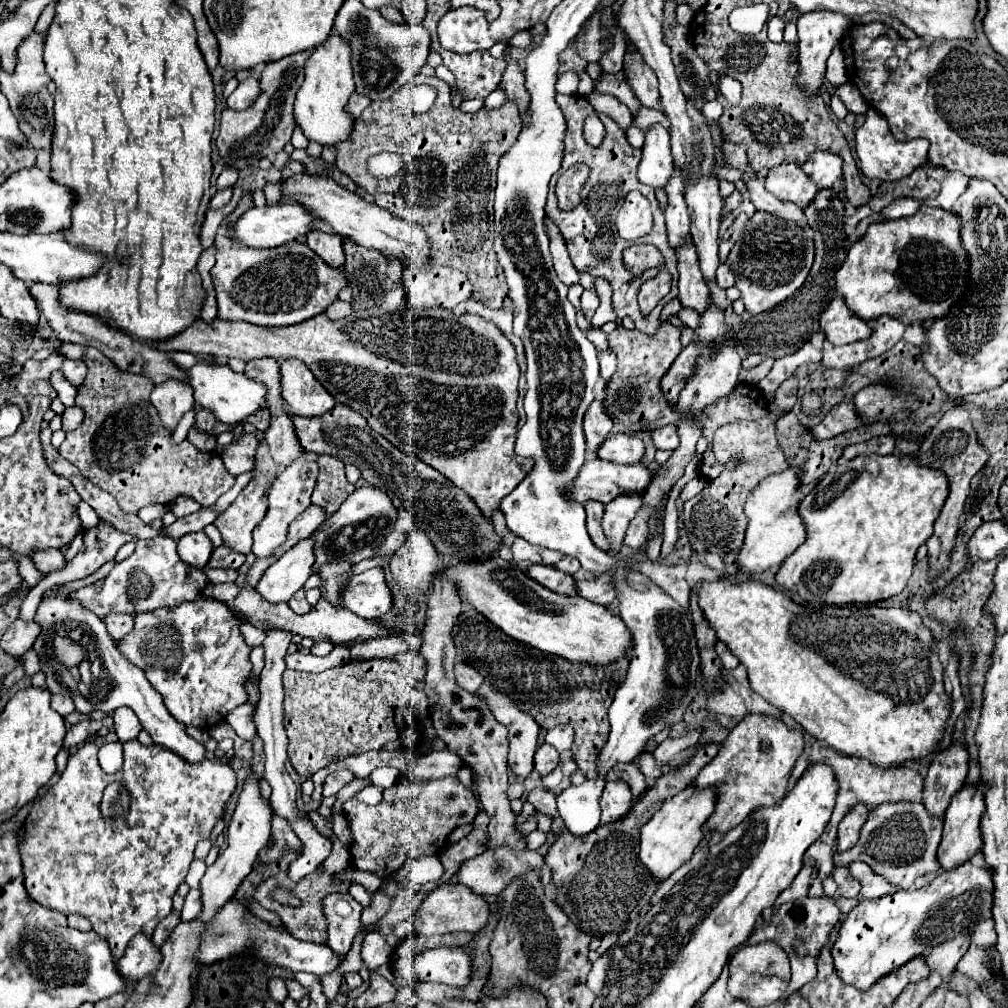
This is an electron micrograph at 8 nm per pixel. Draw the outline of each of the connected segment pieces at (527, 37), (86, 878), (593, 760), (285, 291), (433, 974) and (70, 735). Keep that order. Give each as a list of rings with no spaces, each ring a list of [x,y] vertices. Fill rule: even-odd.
[[[521,30],[511,38],[511,46],[517,46],[517,48],[527,48],[531,46],[531,42],[533,42],[533,34],[529,30]]]
[[[111,730],[107,736],[97,738],[93,744],[85,744],[69,756],[67,768],[59,782],[53,784],[41,800],[33,802],[31,812],[23,824],[23,838],[19,840],[19,856],[23,862],[25,888],[29,898],[65,916],[81,914],[89,918],[93,930],[109,942],[115,960],[123,956],[127,942],[133,936],[151,936],[155,926],[171,914],[171,898],[179,884],[185,882],[197,842],[211,836],[215,824],[221,820],[223,806],[237,784],[235,774],[227,764],[207,760],[193,766],[163,746],[143,746],[139,740],[123,742],[123,764],[129,768],[123,768],[115,774],[105,774],[99,766],[97,752],[103,744],[117,740],[117,734]],[[115,780],[129,782],[129,792],[133,796],[131,812],[125,818],[103,820],[99,812],[101,794],[107,782]]]
[[[477,610],[459,614],[451,634],[457,648],[457,662],[469,662],[473,668],[477,668],[485,676],[485,680],[507,694],[523,712],[529,712],[541,728],[551,730],[557,724],[571,724],[575,730],[571,752],[577,768],[585,774],[587,780],[597,780],[599,752],[603,750],[609,736],[607,710],[613,702],[613,690],[617,690],[617,686],[625,680],[629,654],[605,666],[577,664],[547,654],[537,656],[537,650],[533,650],[529,644],[509,638]]]
[[[217,230],[215,258],[217,262],[211,268],[211,278],[213,278],[213,288],[217,294],[219,316],[223,320],[243,320],[257,326],[299,324],[307,318],[323,314],[327,306],[331,306],[337,300],[339,290],[349,284],[343,268],[329,266],[307,244],[299,244],[299,242],[287,242],[283,246],[269,248],[269,250],[249,250],[245,246],[235,246],[233,242],[229,242],[229,238],[225,238],[225,234],[221,234],[221,230]]]
[[[431,948],[413,958],[419,980],[461,988],[469,982],[471,960],[463,948]]]
[[[107,716],[105,720],[83,720],[83,722],[75,724],[75,726],[71,726],[71,730],[69,730],[69,732],[67,732],[67,736],[65,736],[63,748],[65,748],[65,750],[69,750],[71,746],[81,744],[87,736],[91,736],[91,734],[99,732],[103,726],[107,726],[108,729],[113,727],[113,718],[111,716]]]

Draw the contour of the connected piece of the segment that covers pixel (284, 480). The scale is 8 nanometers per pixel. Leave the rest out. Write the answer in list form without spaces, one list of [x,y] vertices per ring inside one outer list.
[[[305,454],[301,460],[289,464],[285,472],[273,482],[269,492],[269,510],[261,524],[253,530],[253,554],[257,558],[273,558],[277,548],[287,540],[289,524],[311,504],[311,492],[317,480],[317,462],[313,456]]]

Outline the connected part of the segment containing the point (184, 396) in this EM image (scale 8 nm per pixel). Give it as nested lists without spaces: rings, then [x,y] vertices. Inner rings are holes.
[[[169,378],[161,384],[155,384],[151,392],[151,402],[159,410],[163,426],[173,432],[181,416],[195,406],[193,388],[179,378]]]

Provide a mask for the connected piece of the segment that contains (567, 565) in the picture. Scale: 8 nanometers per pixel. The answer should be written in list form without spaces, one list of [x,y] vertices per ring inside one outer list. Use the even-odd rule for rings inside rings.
[[[563,556],[563,558],[555,564],[555,568],[559,568],[559,570],[565,572],[565,574],[575,574],[575,572],[579,570],[579,562],[577,562],[573,556]]]

